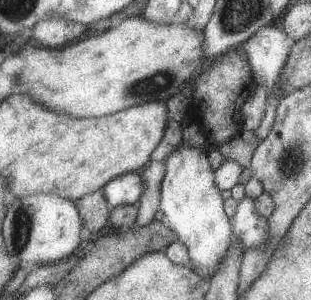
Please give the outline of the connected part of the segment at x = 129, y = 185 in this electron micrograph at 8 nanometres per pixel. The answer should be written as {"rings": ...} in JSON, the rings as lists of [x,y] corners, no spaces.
{"rings":[[[137,173],[117,175],[102,187],[103,197],[111,208],[117,206],[136,205],[143,191],[141,178]]]}

